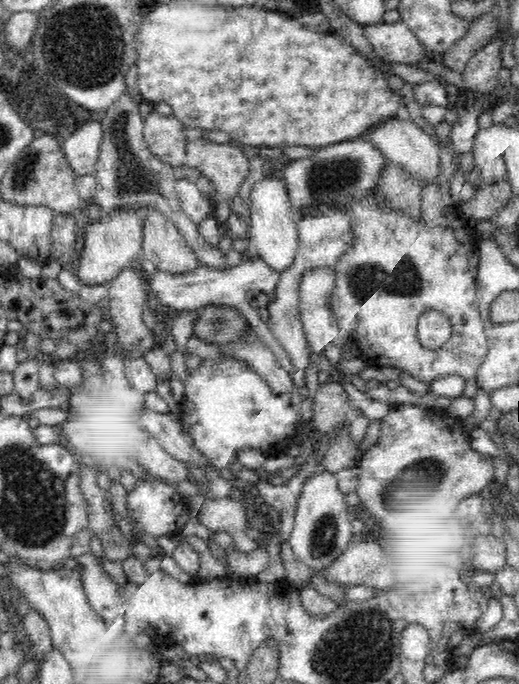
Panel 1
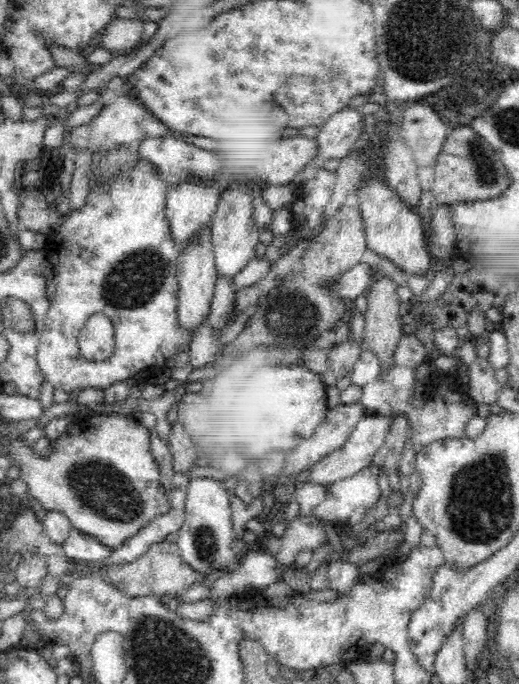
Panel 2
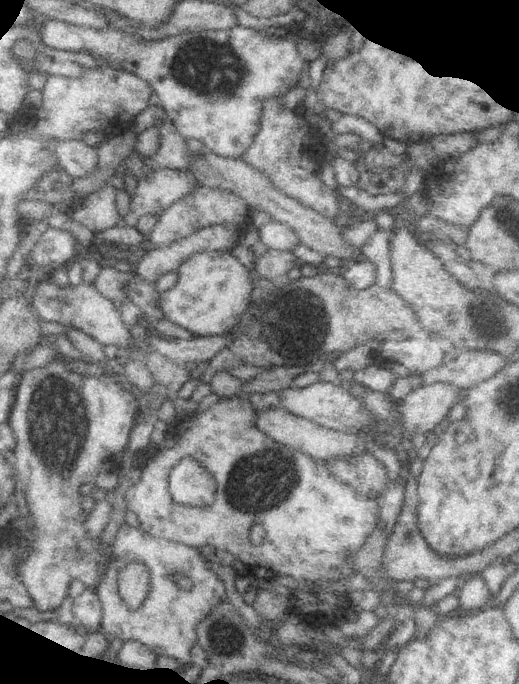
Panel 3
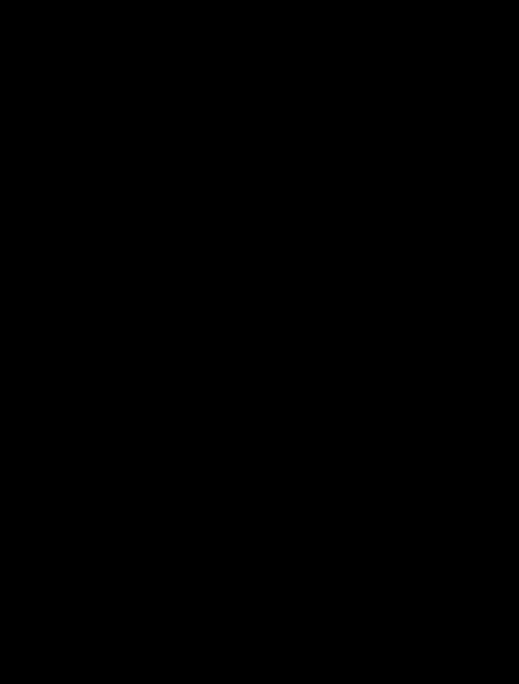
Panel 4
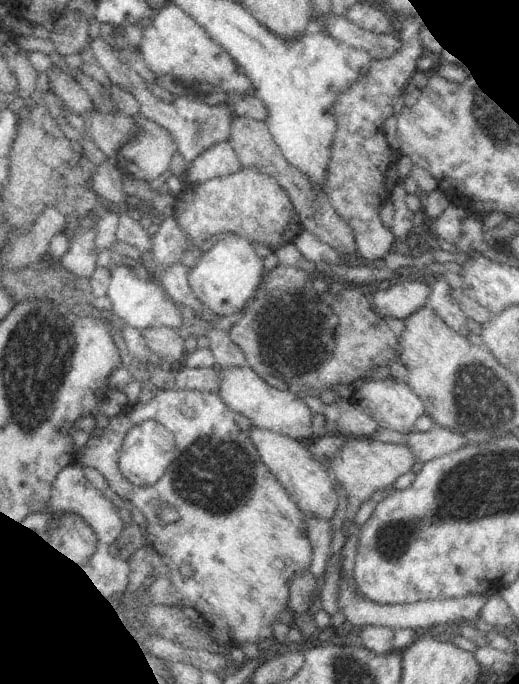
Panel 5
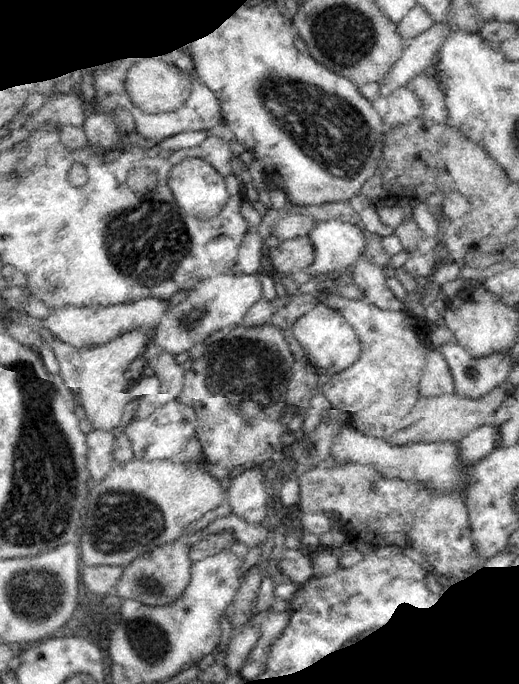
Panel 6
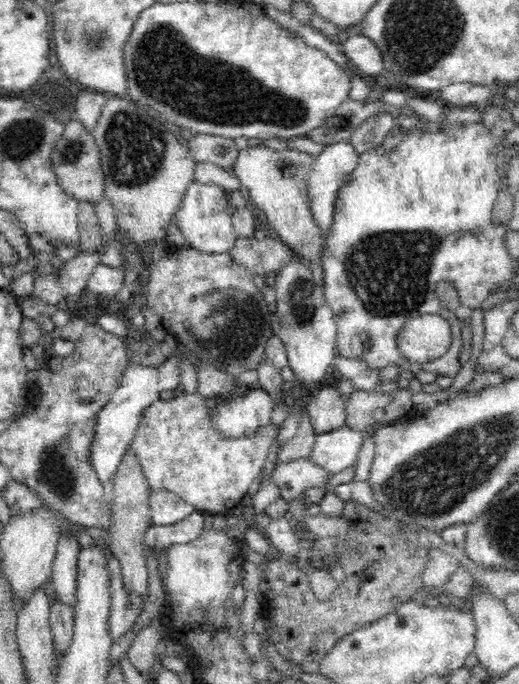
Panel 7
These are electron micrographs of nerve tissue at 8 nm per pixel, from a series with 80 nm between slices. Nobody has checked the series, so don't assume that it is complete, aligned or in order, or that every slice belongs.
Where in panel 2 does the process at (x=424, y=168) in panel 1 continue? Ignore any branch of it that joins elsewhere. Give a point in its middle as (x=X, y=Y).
(x=123, y=124)

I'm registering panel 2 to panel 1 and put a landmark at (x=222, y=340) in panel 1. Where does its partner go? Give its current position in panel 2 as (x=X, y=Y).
(x=288, y=330)

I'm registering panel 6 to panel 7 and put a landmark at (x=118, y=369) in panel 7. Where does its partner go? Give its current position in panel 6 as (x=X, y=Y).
(x=337, y=469)

